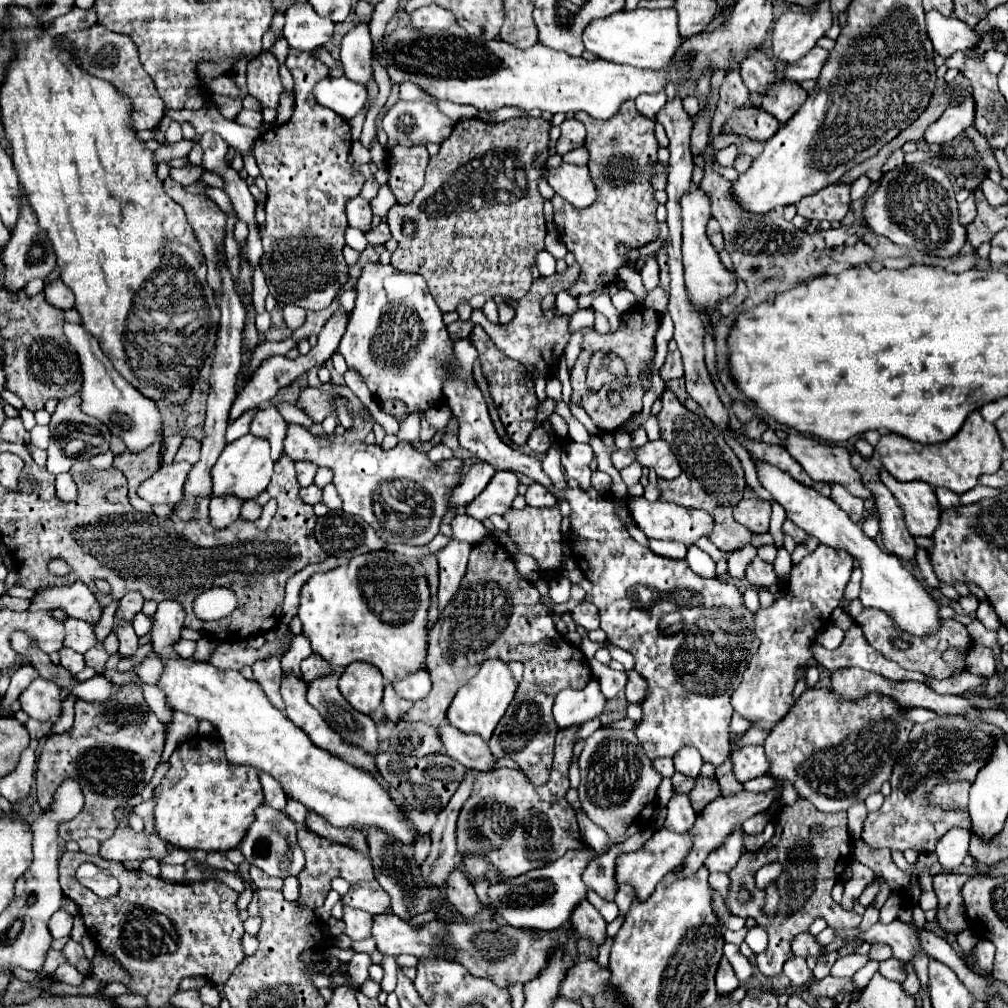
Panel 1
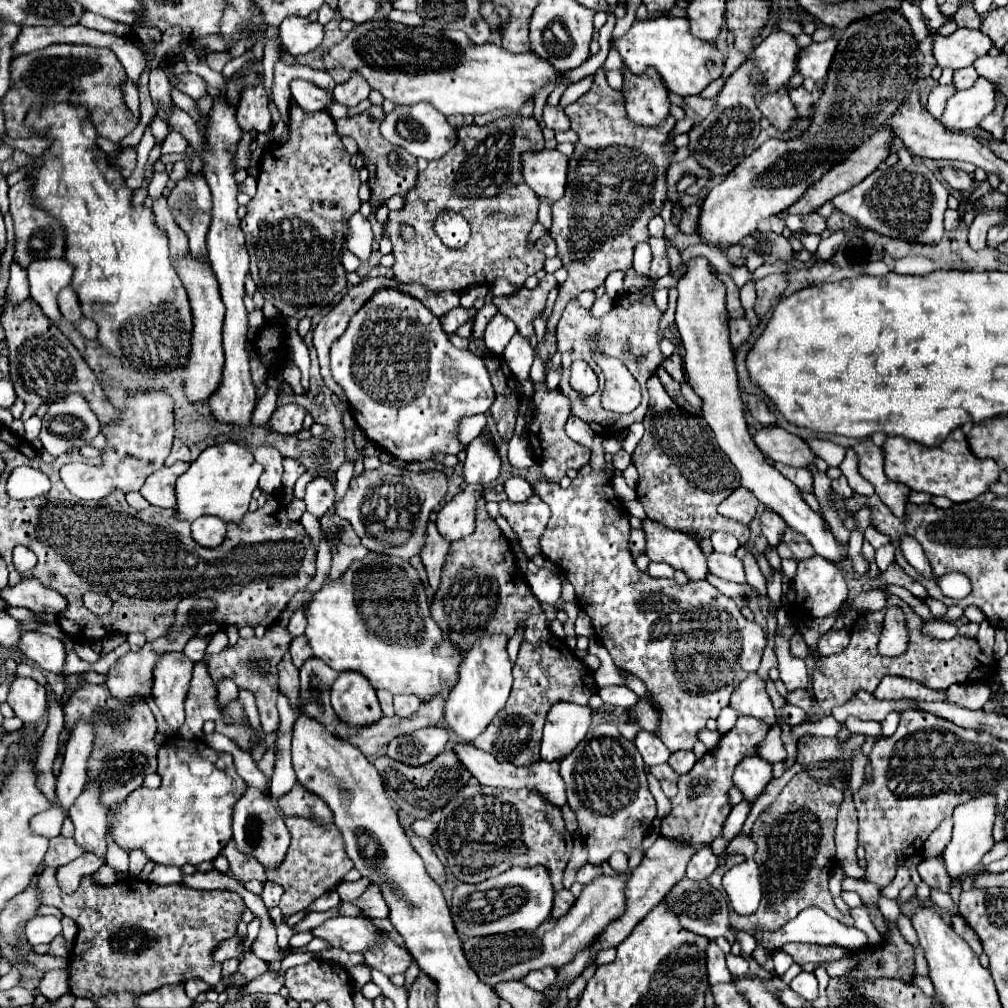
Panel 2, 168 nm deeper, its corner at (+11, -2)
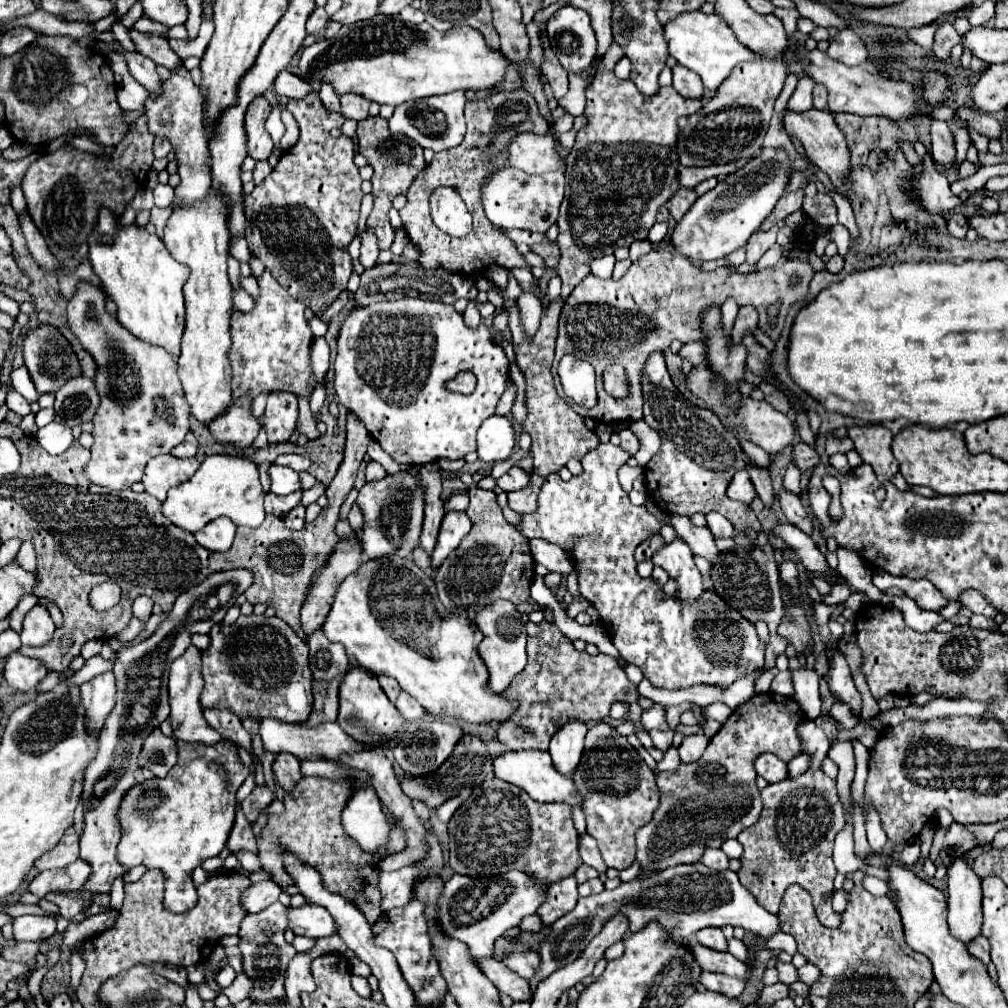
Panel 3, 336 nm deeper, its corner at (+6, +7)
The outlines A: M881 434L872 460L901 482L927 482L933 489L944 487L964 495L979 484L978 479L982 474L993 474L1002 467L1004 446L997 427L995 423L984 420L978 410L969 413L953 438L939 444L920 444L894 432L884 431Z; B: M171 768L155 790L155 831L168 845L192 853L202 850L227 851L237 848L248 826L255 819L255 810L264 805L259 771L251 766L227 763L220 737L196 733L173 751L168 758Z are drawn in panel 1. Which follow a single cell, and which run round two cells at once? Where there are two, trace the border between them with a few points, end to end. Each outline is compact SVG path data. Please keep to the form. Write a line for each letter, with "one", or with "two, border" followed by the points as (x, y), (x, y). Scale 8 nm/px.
A: one
B: one

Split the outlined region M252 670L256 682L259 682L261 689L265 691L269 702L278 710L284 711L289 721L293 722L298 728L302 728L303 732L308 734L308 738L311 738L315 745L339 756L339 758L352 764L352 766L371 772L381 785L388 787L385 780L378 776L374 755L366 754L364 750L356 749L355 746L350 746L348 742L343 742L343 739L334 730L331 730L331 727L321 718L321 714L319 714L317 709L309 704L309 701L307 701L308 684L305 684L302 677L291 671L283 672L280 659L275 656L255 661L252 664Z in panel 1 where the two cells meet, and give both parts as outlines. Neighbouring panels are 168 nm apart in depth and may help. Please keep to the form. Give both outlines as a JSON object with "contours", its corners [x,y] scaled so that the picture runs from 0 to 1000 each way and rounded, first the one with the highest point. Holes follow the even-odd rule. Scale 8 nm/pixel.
{"contours":[[[[276,652],[262,653],[250,659],[251,670],[254,677],[257,677],[259,684],[276,704],[282,705],[282,697],[278,688],[280,661]]],[[[289,666],[280,668],[278,688],[282,697],[282,707],[287,712],[287,715],[291,716],[296,722],[300,722],[301,726],[306,728],[306,732],[309,732],[309,735],[316,740],[316,742],[320,742],[320,744],[336,750],[336,752],[349,758],[349,760],[354,760],[356,763],[368,766],[378,779],[385,781],[382,774],[379,774],[375,770],[371,749],[363,748],[361,744],[353,743],[352,740],[347,740],[345,736],[340,736],[340,733],[331,724],[328,724],[328,721],[318,712],[318,708],[316,708],[314,703],[307,698],[307,695],[305,695],[305,686],[306,679],[303,679],[300,672],[295,671]]]]}

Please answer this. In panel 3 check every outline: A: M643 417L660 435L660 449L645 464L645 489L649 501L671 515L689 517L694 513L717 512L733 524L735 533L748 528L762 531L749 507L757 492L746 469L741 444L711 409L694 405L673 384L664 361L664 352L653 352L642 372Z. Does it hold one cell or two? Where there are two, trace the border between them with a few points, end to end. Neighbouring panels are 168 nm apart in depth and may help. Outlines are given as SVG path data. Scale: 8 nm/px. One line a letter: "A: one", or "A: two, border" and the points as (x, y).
A: two, border (745, 468), (741, 468), (730, 479), (725, 493), (731, 499), (748, 505)

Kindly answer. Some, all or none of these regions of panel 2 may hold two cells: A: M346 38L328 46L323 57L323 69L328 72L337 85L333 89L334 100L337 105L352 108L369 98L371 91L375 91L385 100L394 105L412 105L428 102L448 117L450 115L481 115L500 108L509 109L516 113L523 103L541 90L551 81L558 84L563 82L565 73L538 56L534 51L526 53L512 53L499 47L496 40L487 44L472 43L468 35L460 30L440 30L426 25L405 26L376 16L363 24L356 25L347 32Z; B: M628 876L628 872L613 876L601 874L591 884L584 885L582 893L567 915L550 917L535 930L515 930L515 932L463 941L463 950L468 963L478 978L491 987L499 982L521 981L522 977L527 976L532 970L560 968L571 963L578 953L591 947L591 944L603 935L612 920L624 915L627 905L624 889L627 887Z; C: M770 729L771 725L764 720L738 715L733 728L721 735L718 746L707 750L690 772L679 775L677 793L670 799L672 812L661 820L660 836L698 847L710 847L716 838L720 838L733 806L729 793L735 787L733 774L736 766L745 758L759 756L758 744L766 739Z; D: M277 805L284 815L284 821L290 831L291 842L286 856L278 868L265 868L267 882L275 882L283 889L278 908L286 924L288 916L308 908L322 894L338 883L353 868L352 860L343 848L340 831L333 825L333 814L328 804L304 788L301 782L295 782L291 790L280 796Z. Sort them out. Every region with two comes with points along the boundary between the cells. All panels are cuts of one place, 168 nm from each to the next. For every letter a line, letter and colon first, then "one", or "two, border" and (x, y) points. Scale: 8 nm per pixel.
A: two, border (337, 85), (346, 81), (354, 72), (357, 72), (371, 90)
B: one
C: one
D: two, border (284, 816), (300, 815), (303, 818), (314, 818), (322, 825), (331, 824)

